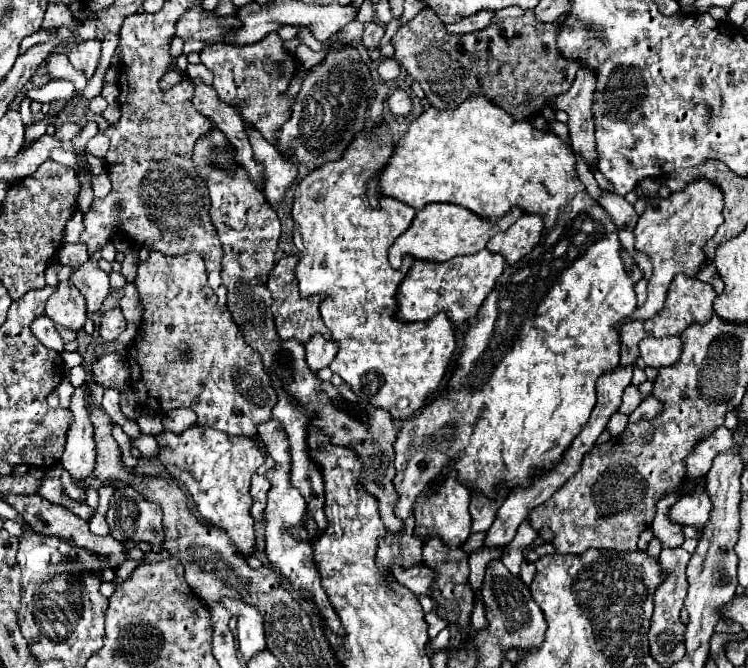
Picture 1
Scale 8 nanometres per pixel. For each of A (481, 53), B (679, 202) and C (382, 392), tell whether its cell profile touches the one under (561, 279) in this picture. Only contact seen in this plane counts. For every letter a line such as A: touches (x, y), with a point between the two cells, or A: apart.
A: touches (488, 100)
B: touches (632, 312)
C: touches (386, 195)

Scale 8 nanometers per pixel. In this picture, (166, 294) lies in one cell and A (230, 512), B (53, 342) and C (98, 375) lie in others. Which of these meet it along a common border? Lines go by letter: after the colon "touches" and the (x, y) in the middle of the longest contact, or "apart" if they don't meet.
A: touches (226, 433)
B: apart
C: touches (128, 370)

